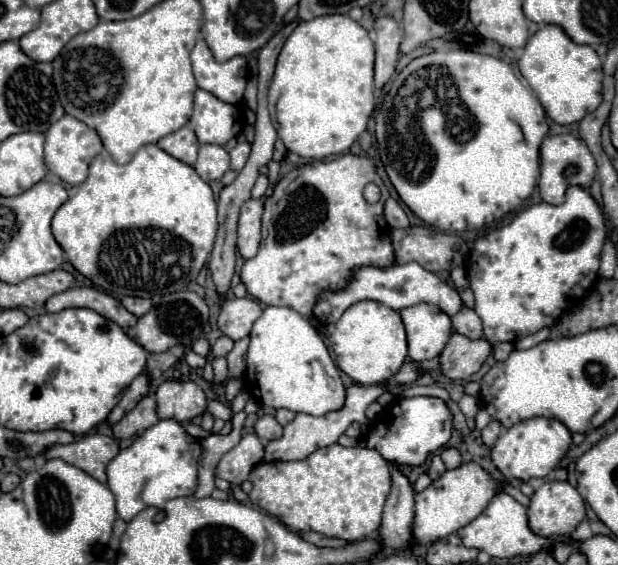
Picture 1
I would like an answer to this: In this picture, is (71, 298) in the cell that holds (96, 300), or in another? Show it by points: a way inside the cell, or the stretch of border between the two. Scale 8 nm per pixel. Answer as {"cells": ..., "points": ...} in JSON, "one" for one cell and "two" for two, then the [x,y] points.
{"cells":"one","points":[[86,299]]}

